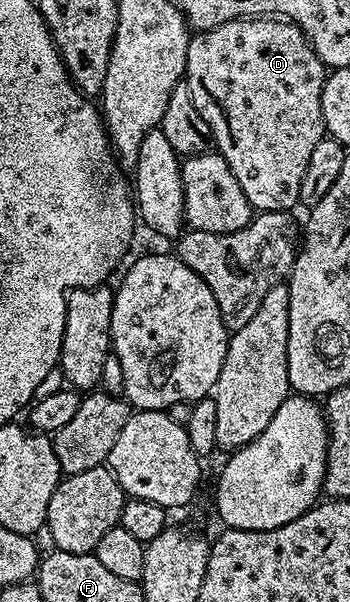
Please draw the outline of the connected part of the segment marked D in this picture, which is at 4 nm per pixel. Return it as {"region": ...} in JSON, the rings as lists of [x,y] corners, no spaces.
{"region":[[[258,17],[255,19],[236,19],[227,21],[210,31],[196,32],[187,45],[187,65],[185,66],[184,83],[191,89],[191,101],[195,101],[195,109],[199,109],[199,117],[207,121],[213,134],[212,142],[216,150],[225,158],[227,165],[231,165],[231,173],[235,173],[235,181],[247,193],[247,201],[258,212],[262,211],[288,211],[294,210],[299,203],[299,185],[303,185],[303,172],[307,170],[307,161],[311,161],[311,153],[321,139],[326,138],[327,132],[323,121],[321,108],[321,94],[325,84],[327,68],[320,57],[309,46],[307,37],[289,20],[280,17]]]}

